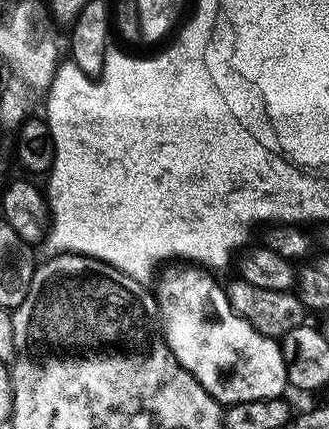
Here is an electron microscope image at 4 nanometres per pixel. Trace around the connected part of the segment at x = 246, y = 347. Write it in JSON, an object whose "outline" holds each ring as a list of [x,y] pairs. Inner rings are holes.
{"outline":[[[181,265],[185,267],[167,267],[163,271],[163,276],[159,279],[159,284],[155,287],[155,299],[159,302],[159,315],[163,318],[163,328],[161,334],[167,341],[167,348],[177,357],[177,361],[184,367],[188,373],[200,383],[206,391],[214,398],[216,403],[220,405],[230,405],[232,403],[244,403],[245,401],[257,401],[258,399],[277,399],[284,394],[283,390],[288,390],[287,370],[285,369],[285,361],[283,360],[283,348],[270,335],[262,335],[257,329],[253,329],[253,325],[249,325],[249,321],[245,321],[233,310],[229,305],[229,297],[225,290],[224,284],[218,283],[214,279],[210,270],[204,269],[199,265]]]}

